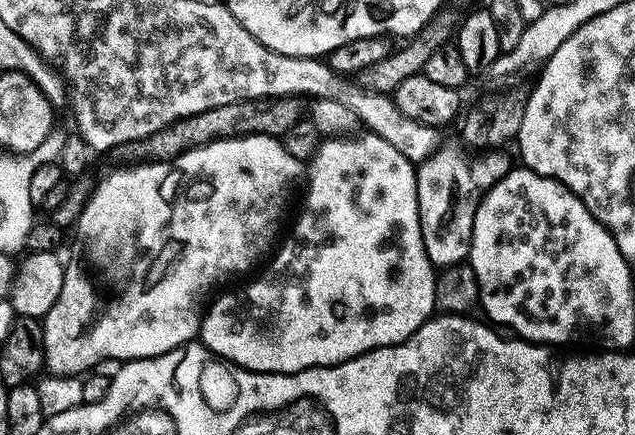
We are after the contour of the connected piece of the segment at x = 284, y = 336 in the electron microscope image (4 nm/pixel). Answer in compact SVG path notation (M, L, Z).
M372 132L361 133L355 138L330 136L319 141L317 149L308 162L308 173L305 175L305 178L307 177L306 199L302 202L298 223L290 230L290 239L282 247L280 247L281 245L277 247L278 255L276 255L276 250L273 257L269 259L270 267L255 282L250 282L247 286L232 291L231 294L222 294L214 303L212 303L213 301L209 303L200 323L200 342L215 358L257 374L295 374L317 366L335 366L341 362L352 360L364 352L372 352L376 348L385 346L395 346L408 340L435 313L436 268L428 260L420 232L418 197L416 196L418 175L415 163L409 162L403 154L396 152L396 148L392 148L392 144L388 144L388 140L380 140L380 136L376 136Z

